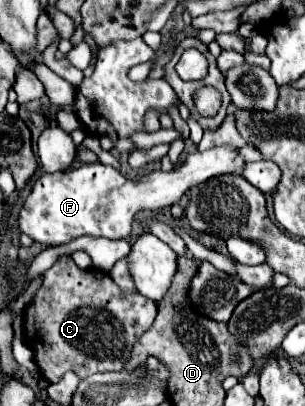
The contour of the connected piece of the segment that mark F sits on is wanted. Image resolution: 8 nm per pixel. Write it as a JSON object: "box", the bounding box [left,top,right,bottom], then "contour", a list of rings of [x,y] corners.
{"box":[20,145,246,245],"contour":[[[222,145],[202,153],[196,151],[188,155],[178,169],[172,169],[168,173],[152,171],[150,175],[140,177],[138,181],[128,181],[120,175],[118,169],[102,163],[42,175],[20,211],[20,231],[44,245],[64,245],[82,235],[124,239],[130,235],[132,219],[138,211],[170,207],[178,203],[182,195],[190,191],[194,185],[200,185],[220,175],[240,175],[244,165],[246,161],[242,159],[236,147]]]}

